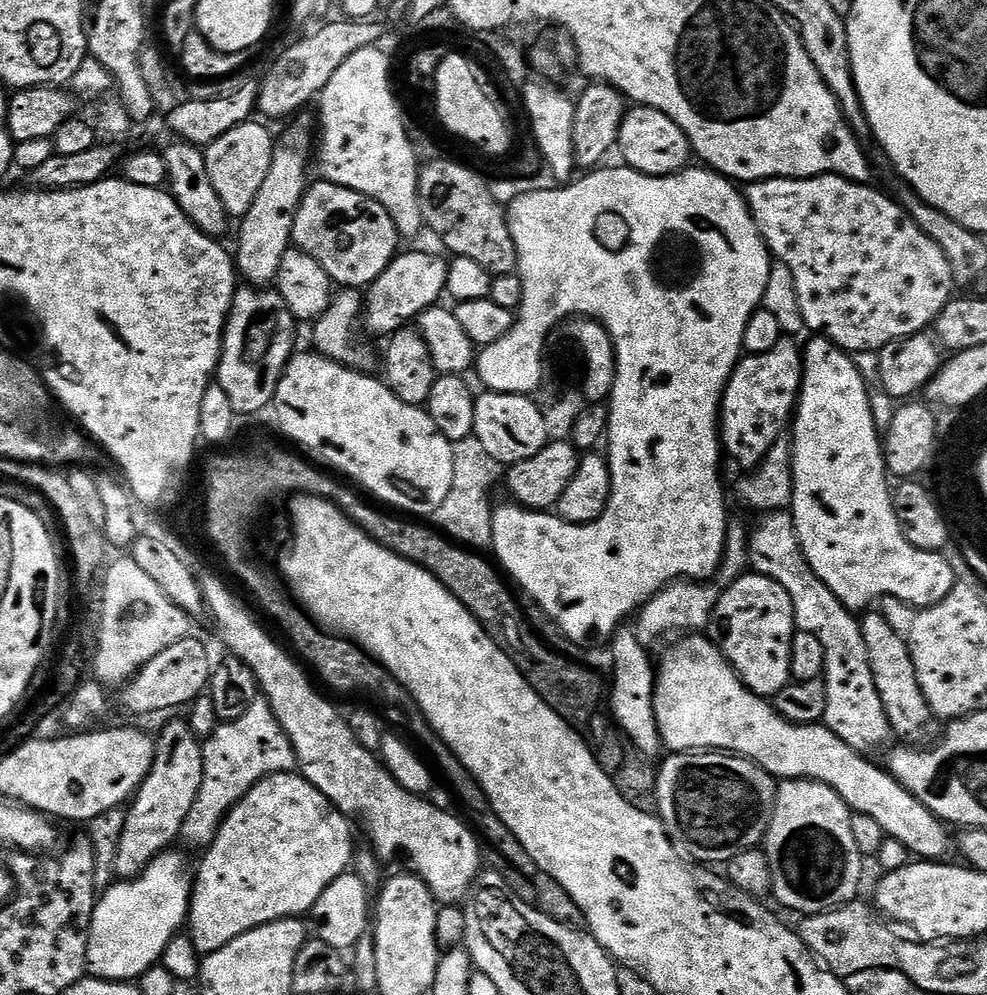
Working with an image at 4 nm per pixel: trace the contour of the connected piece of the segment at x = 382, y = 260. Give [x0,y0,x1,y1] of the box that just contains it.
[292,179,402,290]

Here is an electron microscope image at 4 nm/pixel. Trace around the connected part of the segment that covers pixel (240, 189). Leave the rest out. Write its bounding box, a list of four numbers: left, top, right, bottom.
[204,122,274,218]

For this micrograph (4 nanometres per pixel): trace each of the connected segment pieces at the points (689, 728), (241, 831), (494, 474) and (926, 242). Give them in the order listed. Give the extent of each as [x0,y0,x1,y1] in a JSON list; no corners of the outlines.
[[654,634,948,862],[186,771,354,954],[432,448,504,550],[743,176,956,354]]

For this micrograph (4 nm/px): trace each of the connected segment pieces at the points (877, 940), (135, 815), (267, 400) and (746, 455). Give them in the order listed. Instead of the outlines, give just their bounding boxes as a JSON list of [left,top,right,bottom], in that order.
[[798,903,888,977],[114,719,204,880],[215,286,298,417],[720,338,804,470]]

